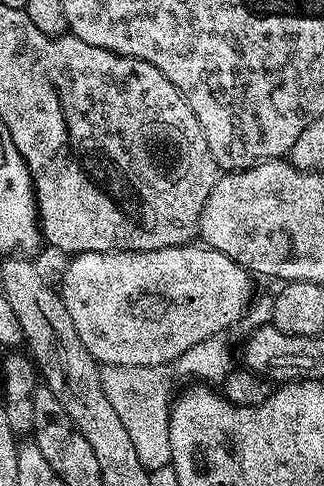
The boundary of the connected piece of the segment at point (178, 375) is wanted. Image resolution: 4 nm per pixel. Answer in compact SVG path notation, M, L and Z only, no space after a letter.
M226 332L214 334L213 337L193 345L173 361L162 365L117 366L106 364L100 370L103 392L110 403L118 408L120 417L132 423L129 426L129 437L136 446L137 457L148 470L158 470L170 464L172 445L169 441L169 419L175 383L184 382L183 384L186 384L189 381L187 380L189 375L193 373L209 373L221 366L230 368L232 364L230 365L228 338L230 336Z

